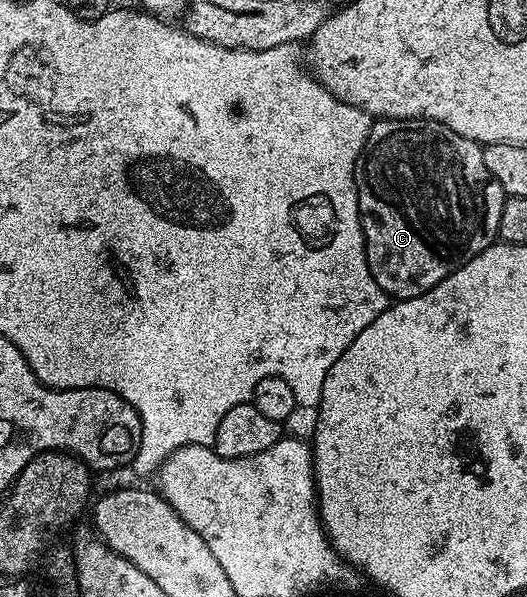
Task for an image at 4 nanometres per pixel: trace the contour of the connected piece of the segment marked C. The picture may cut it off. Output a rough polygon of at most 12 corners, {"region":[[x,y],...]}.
{"region":[[377,119],[354,179],[368,268],[415,298],[495,245],[482,146]]}

